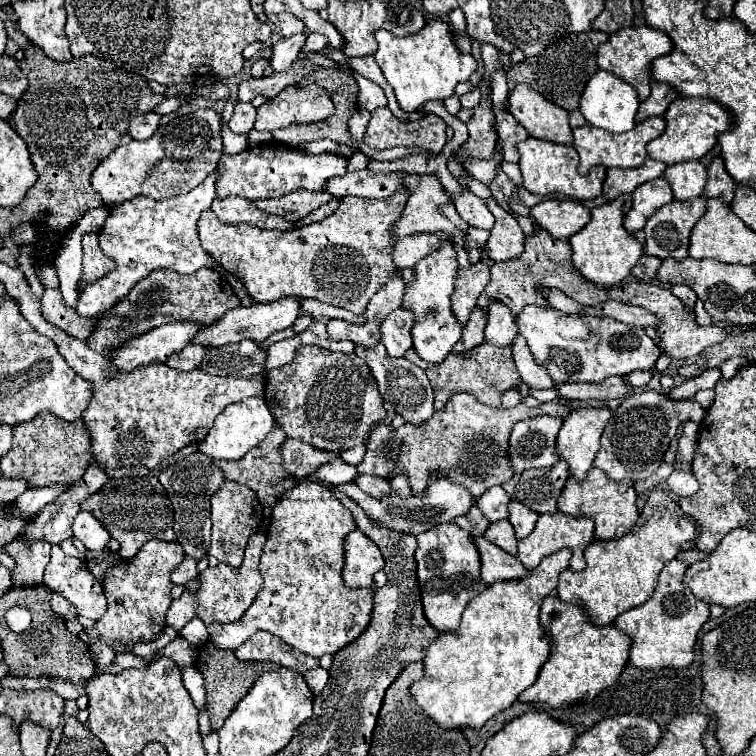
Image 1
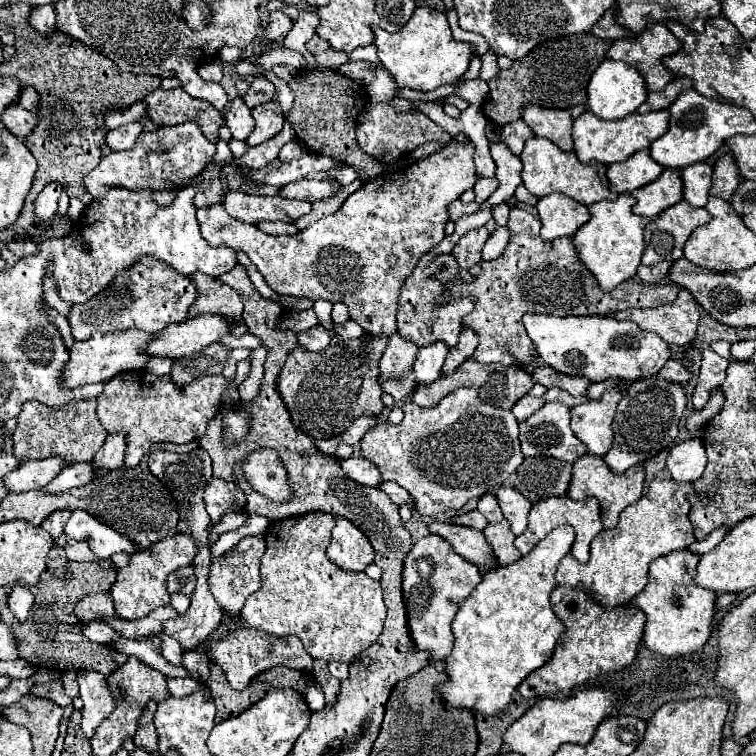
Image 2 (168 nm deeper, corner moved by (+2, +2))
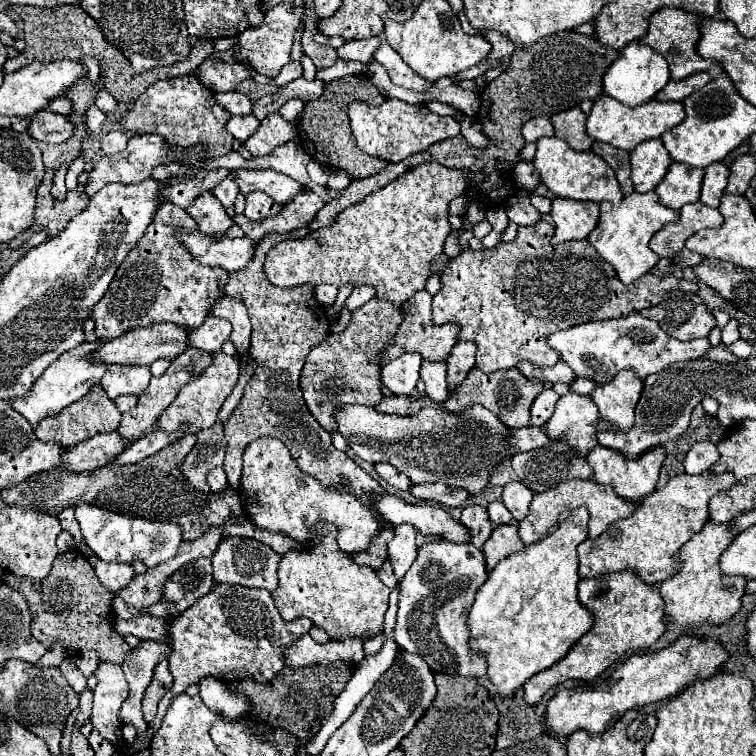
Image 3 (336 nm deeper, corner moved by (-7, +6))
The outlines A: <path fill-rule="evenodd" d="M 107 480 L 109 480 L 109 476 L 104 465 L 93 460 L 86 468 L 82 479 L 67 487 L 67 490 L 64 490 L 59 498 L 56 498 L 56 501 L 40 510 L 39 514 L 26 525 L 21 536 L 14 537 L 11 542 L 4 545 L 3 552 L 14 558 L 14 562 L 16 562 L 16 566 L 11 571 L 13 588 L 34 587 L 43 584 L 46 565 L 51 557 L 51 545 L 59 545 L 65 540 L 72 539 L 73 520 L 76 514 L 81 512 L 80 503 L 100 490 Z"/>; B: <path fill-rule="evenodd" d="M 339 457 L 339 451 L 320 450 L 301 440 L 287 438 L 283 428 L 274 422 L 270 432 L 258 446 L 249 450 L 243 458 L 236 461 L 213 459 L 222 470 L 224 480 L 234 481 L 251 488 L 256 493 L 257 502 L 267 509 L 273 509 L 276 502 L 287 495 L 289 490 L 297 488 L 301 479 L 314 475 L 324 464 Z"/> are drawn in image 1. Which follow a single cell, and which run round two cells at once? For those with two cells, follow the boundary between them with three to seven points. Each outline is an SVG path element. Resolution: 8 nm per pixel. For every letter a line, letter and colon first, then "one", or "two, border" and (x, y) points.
A: two, border (20, 536), (28, 540), (45, 539), (51, 544)
B: two, border (287, 438), (281, 445), (280, 450), (282, 464), (289, 473), (300, 479)

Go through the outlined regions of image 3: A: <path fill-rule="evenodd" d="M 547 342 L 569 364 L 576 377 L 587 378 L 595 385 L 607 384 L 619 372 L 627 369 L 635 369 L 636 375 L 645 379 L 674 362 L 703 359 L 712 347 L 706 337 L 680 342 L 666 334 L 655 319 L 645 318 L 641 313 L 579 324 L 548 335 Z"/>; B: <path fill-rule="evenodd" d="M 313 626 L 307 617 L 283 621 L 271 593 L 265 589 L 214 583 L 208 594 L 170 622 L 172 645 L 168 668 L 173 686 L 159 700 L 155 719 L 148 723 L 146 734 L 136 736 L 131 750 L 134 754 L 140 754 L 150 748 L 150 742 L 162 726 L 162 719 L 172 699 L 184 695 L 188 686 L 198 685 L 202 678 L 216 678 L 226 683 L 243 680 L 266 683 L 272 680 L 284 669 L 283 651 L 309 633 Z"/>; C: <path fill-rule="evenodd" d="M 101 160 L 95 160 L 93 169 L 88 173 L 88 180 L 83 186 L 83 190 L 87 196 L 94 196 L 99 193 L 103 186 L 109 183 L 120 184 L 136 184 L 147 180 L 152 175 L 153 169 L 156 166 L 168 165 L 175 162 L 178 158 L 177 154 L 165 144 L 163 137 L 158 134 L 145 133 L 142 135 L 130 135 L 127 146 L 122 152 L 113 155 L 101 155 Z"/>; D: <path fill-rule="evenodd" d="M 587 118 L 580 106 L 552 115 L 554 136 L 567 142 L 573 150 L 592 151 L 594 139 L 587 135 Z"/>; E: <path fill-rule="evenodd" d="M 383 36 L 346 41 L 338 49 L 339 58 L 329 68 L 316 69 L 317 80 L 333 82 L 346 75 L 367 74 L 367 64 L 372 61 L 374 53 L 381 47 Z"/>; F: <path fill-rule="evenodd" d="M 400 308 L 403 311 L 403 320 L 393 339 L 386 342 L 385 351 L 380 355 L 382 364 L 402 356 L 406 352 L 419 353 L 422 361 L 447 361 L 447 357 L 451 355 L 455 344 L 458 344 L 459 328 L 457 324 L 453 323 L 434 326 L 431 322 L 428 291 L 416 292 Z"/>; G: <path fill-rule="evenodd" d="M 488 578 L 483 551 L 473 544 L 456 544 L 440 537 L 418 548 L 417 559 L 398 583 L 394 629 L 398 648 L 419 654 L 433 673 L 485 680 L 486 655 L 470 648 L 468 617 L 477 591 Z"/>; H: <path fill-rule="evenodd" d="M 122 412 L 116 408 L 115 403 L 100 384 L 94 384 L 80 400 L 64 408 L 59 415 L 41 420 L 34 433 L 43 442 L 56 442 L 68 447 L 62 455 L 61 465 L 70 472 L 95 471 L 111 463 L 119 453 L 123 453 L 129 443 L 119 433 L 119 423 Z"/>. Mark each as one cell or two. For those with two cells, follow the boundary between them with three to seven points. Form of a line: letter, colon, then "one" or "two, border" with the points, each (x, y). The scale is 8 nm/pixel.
A: one
B: one
C: one
D: one
E: two, border (338, 58), (340, 57), (343, 60), (353, 59), (366, 64)
F: one
G: one
H: two, border (117, 429), (100, 431), (69, 448)

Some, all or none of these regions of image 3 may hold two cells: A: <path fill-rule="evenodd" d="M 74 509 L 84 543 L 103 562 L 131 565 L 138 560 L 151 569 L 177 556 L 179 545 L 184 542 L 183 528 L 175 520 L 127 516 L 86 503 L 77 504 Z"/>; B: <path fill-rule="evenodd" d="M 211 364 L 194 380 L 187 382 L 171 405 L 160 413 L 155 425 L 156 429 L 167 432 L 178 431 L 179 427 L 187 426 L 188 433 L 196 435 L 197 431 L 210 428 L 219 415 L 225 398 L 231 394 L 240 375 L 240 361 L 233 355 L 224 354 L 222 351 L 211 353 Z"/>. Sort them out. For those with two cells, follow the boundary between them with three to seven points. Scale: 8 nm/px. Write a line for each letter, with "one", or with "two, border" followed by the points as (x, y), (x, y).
A: one
B: one

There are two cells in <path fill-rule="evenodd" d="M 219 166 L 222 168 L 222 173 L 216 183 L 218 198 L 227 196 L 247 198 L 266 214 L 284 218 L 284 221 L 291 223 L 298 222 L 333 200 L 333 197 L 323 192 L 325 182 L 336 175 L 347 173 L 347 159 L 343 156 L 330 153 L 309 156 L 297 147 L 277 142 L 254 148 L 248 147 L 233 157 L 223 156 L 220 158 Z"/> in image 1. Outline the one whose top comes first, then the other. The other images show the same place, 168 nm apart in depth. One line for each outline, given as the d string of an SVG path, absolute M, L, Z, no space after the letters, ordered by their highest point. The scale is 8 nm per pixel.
M277 142L248 147L233 157L223 156L220 158L219 166L222 173L216 183L217 197L222 199L227 196L240 196L251 201L280 198L298 189L323 191L328 179L347 173L347 159L343 156L330 153L309 156L297 147Z
M304 189L289 192L280 198L253 200L254 206L268 215L284 218L284 221L296 223L305 218L323 204L327 204L333 197L323 191L309 191Z

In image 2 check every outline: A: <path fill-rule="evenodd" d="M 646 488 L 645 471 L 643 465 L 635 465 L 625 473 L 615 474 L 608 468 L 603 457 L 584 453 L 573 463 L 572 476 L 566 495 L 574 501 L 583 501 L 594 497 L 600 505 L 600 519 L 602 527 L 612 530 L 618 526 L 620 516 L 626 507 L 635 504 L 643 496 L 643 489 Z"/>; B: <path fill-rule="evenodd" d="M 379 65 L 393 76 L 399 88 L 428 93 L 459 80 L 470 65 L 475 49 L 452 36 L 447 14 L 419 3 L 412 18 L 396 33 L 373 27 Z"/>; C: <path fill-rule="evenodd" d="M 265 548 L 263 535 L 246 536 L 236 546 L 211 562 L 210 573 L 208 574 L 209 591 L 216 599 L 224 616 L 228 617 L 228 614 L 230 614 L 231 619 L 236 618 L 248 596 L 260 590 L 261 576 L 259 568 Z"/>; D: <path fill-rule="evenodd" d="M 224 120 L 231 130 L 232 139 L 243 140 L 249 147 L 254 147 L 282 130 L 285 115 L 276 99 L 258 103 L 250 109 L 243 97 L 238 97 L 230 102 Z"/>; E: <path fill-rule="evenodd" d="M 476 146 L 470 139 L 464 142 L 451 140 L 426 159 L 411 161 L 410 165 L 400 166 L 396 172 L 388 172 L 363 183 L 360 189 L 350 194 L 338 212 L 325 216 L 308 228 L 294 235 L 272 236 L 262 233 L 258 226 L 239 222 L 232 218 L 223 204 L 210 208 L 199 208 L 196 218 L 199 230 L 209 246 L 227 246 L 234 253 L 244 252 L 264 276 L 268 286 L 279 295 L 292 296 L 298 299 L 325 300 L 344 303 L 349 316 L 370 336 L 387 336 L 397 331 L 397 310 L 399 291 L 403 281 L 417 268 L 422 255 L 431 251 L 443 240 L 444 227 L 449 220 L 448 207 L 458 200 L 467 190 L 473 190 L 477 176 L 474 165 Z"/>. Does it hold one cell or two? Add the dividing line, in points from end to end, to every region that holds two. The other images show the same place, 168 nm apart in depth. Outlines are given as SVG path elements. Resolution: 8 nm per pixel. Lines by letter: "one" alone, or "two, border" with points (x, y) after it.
A: one
B: one
C: one
D: two, border (251, 109), (254, 127), (245, 138), (245, 141)
E: one

